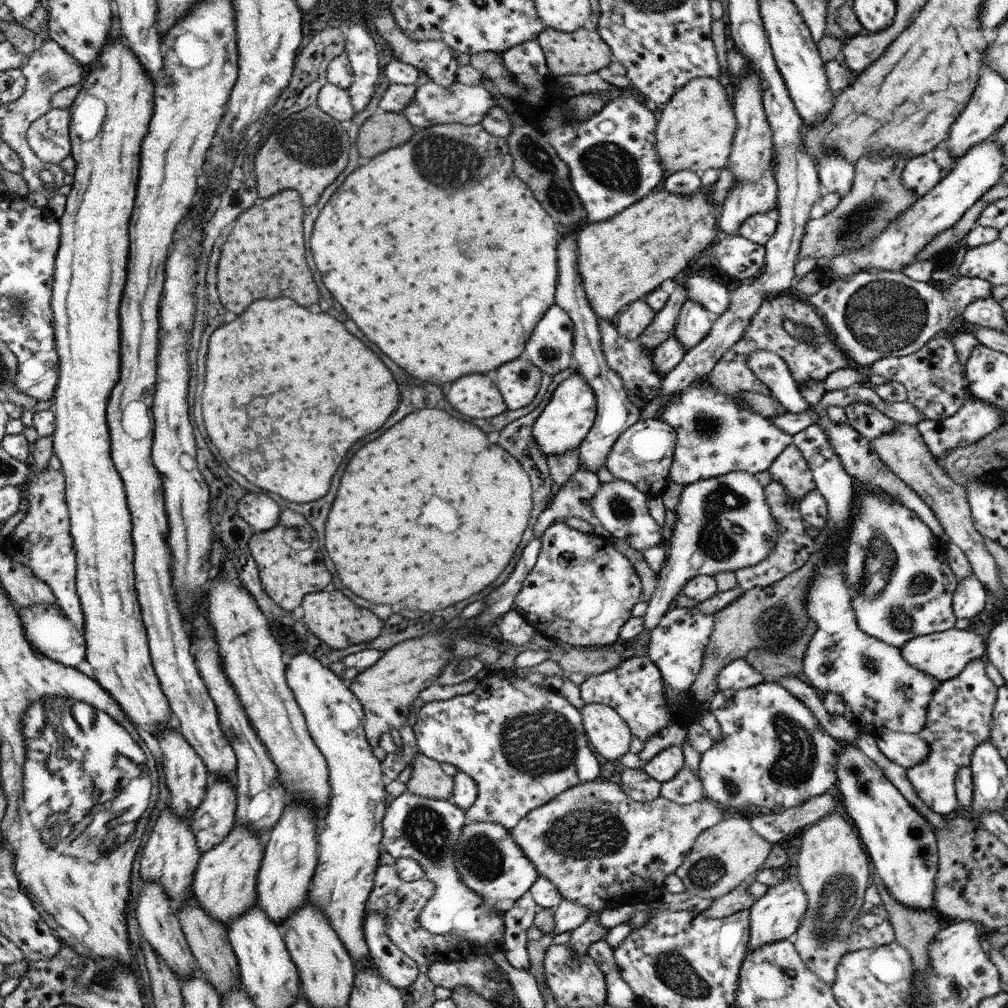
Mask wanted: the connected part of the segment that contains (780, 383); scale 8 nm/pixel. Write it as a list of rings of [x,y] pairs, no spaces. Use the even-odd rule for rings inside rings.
[[[756,351],[748,357],[748,366],[754,372],[756,378],[768,386],[783,410],[793,413],[805,413],[811,407],[811,404],[808,404],[801,395],[797,382],[792,378],[790,369],[781,356],[772,351]]]

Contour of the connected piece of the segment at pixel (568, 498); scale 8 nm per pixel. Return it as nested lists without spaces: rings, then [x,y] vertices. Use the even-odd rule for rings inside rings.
[[[579,468],[564,486],[556,489],[548,508],[534,525],[533,536],[540,539],[543,531],[558,518],[582,518],[593,528],[602,528],[600,519],[593,511],[591,500],[601,487],[596,473]]]

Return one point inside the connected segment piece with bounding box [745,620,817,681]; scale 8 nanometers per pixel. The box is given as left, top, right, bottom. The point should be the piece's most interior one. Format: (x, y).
(773, 666)

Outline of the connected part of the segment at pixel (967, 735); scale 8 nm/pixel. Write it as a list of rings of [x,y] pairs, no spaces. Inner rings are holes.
[[[985,659],[971,660],[958,676],[940,683],[928,705],[924,728],[917,735],[928,745],[927,759],[907,769],[907,777],[917,795],[940,816],[948,816],[958,808],[955,778],[962,767],[971,763],[975,748],[989,740],[992,713],[997,701],[997,686],[988,678]]]

